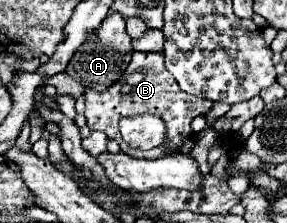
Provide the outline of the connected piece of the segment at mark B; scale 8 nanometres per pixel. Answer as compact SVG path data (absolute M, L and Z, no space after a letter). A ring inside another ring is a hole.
M134 51L130 65L126 67L124 75L114 85L110 85L106 91L100 91L100 93L86 91L84 97L86 97L86 119L88 119L90 131L106 133L108 139L114 139L120 143L120 149L126 155L138 157L138 159L158 159L162 155L180 153L184 141L194 137L194 133L190 129L192 119L208 113L214 105L208 99L192 97L192 95L186 95L184 91L180 91L174 77L164 67L162 53L140 53L140 51ZM144 113L152 113L166 123L166 143L158 145L152 151L134 151L122 141L120 131L118 131L118 121L120 121L120 117L134 117L134 115L144 115Z

